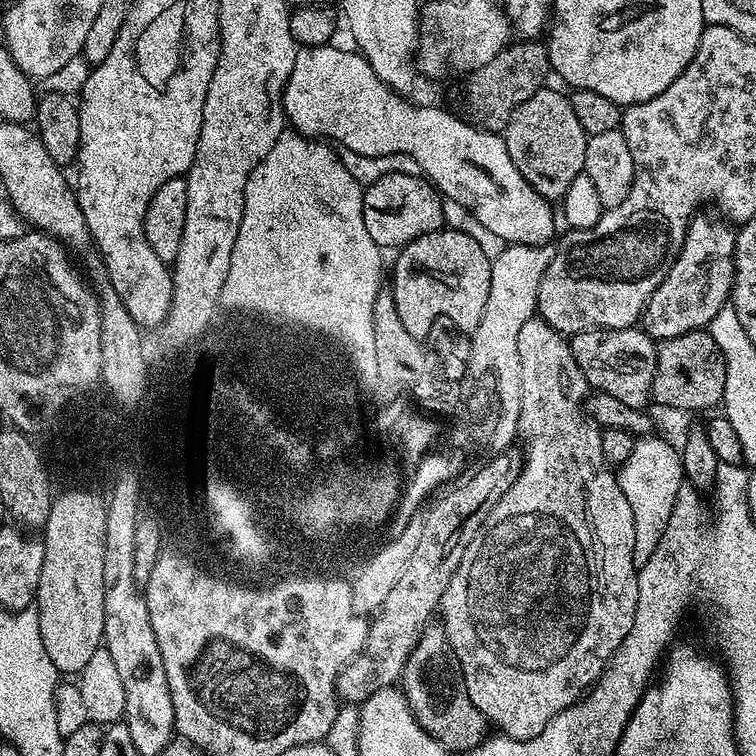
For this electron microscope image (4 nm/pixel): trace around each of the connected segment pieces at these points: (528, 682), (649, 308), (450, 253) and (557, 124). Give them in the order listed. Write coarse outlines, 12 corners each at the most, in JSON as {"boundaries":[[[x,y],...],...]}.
{"boundaries":[[[518,334],[524,465],[438,612],[529,740],[638,610],[634,510],[571,343]],[[687,221],[642,327],[659,342],[707,329],[729,303],[737,229]],[[448,227],[395,253],[390,280],[432,296],[457,333],[486,310],[492,262]],[[539,88],[502,135],[522,178],[563,201],[588,141],[568,96]]]}

